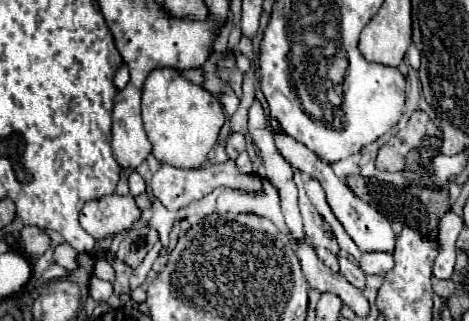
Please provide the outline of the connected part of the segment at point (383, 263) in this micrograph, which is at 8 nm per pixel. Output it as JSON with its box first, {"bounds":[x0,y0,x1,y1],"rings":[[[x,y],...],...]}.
{"bounds":[359,253,393,275],"rings":[[[363,253],[359,259],[359,267],[367,275],[385,275],[393,269],[393,255],[391,253]]]}

